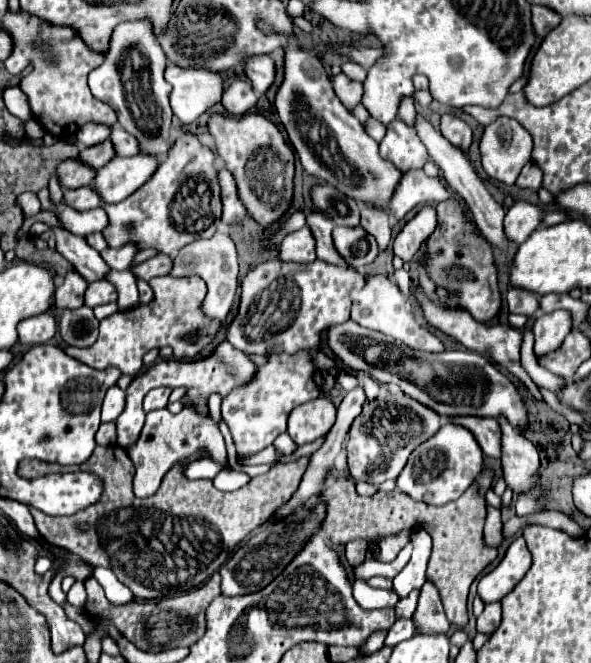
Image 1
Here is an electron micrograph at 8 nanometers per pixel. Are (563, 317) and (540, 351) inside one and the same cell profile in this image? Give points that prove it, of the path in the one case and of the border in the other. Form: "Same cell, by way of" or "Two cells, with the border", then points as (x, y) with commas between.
Same cell, by way of (551, 332)

